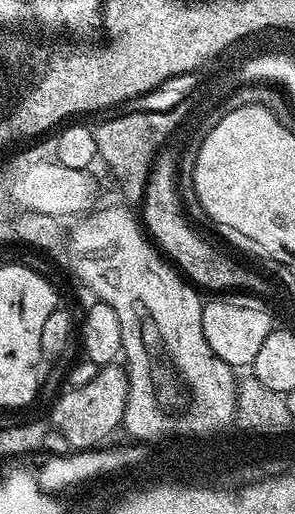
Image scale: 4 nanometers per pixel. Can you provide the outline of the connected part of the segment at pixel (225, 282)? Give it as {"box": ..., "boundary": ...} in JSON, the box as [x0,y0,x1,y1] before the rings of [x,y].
{"box":[140,141,267,293],"boundary":[[[175,141],[167,142],[166,146],[159,151],[157,157],[154,159],[154,164],[150,166],[150,176],[147,179],[146,191],[143,193],[142,200],[140,202],[140,209],[142,209],[142,215],[140,211],[140,219],[143,224],[149,225],[154,223],[151,227],[148,227],[148,235],[151,240],[156,244],[159,251],[163,256],[195,288],[203,289],[207,287],[208,290],[214,291],[210,293],[230,293],[226,291],[262,291],[266,287],[267,276],[263,274],[261,270],[253,271],[250,267],[245,267],[242,263],[237,263],[230,255],[225,255],[222,251],[217,251],[217,246],[214,243],[202,243],[202,239],[198,239],[198,235],[194,235],[194,231],[190,231],[191,218],[187,215],[186,211],[178,211],[179,205],[182,204],[182,197],[179,191],[179,175],[170,175],[170,171],[174,171],[174,159],[184,158],[184,149]]]}

